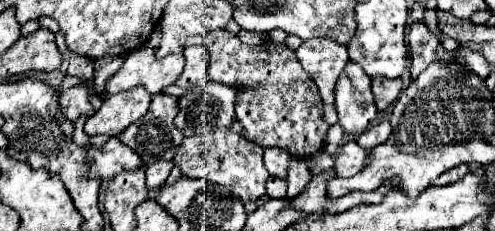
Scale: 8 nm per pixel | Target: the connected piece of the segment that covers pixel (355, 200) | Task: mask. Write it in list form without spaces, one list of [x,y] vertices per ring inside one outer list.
[[[326,171],[320,175],[314,175],[312,181],[306,185],[306,189],[294,201],[290,201],[290,205],[294,205],[296,209],[302,209],[306,213],[342,213],[342,211],[352,209],[354,205],[360,205],[360,203],[384,201],[390,187],[394,187],[394,179],[388,179],[378,189],[374,189],[370,193],[354,191],[344,197],[332,199],[328,195],[328,179],[330,179],[330,173],[326,173]]]

